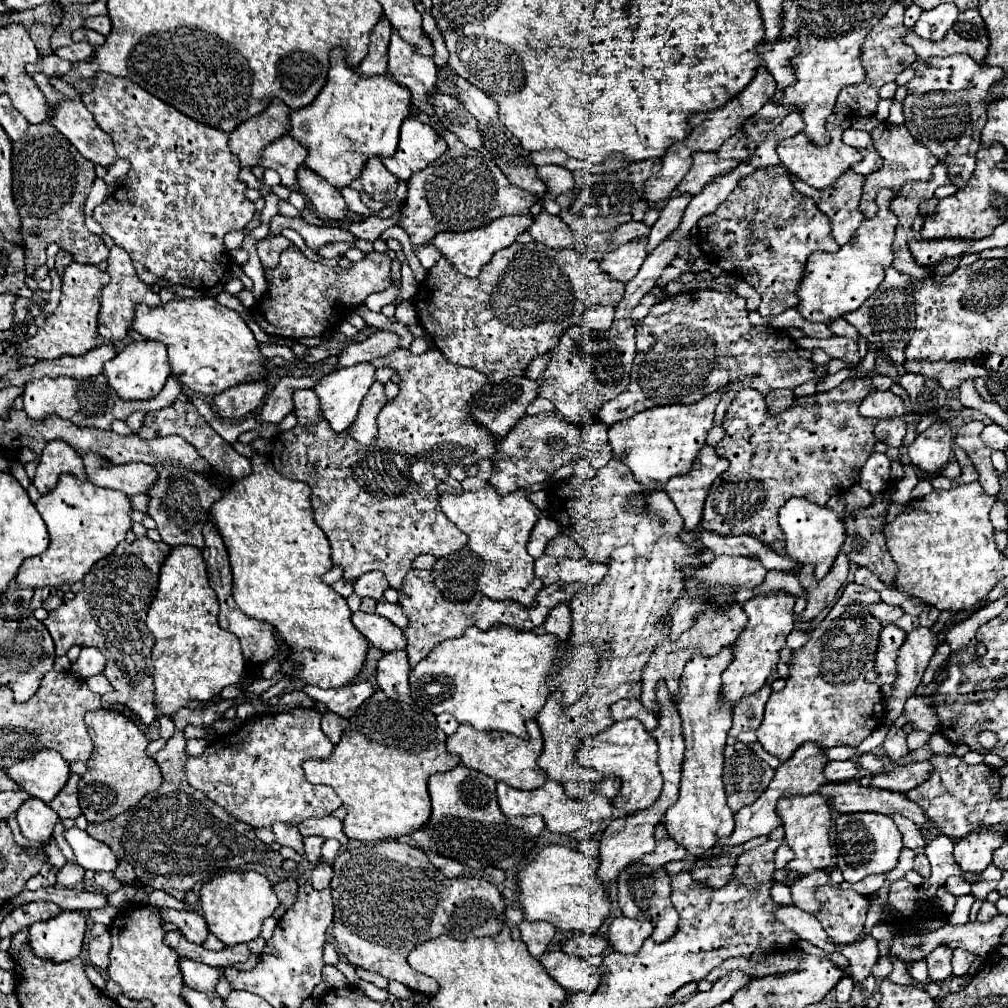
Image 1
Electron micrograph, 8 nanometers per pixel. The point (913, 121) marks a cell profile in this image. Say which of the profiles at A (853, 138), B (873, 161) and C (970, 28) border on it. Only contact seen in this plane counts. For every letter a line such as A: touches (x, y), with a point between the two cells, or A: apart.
A: apart
B: apart
C: touches (952, 55)

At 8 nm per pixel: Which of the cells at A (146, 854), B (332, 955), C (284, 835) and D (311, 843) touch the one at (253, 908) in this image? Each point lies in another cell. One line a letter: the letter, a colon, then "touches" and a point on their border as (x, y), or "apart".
A: touches (219, 875)
B: apart
C: apart
D: apart

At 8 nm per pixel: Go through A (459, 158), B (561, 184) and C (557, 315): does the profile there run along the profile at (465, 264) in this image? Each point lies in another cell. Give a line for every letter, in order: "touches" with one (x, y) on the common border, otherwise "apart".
A: touches (478, 227)
B: apart
C: touches (480, 268)

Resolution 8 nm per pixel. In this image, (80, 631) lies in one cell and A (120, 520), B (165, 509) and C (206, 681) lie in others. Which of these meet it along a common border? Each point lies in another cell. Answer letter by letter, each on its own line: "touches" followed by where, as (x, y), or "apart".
A: touches (102, 558)
B: touches (166, 543)
C: touches (152, 634)

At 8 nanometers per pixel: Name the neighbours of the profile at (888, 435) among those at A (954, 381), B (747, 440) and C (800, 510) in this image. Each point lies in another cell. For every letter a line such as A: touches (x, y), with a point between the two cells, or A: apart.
A: apart
B: touches (873, 432)
C: apart

